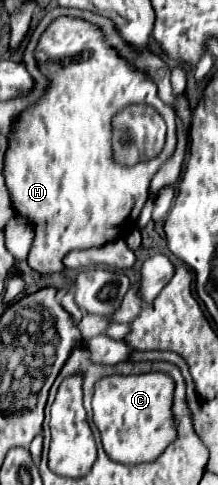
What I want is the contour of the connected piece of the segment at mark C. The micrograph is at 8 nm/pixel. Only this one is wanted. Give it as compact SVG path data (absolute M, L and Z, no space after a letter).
M163 373L113 375L101 379L94 388L93 421L108 457L125 465L157 459L161 451L175 439L171 403L173 381Z

